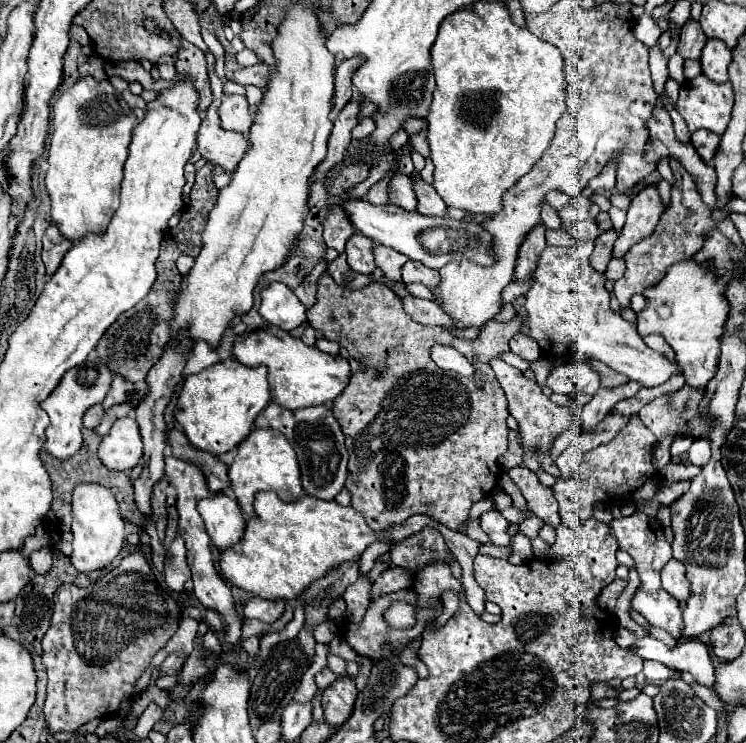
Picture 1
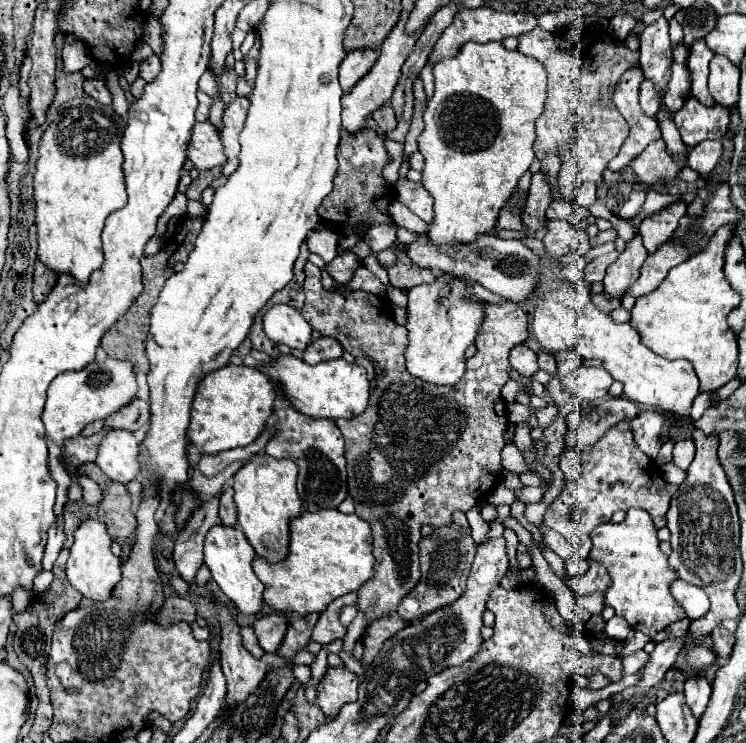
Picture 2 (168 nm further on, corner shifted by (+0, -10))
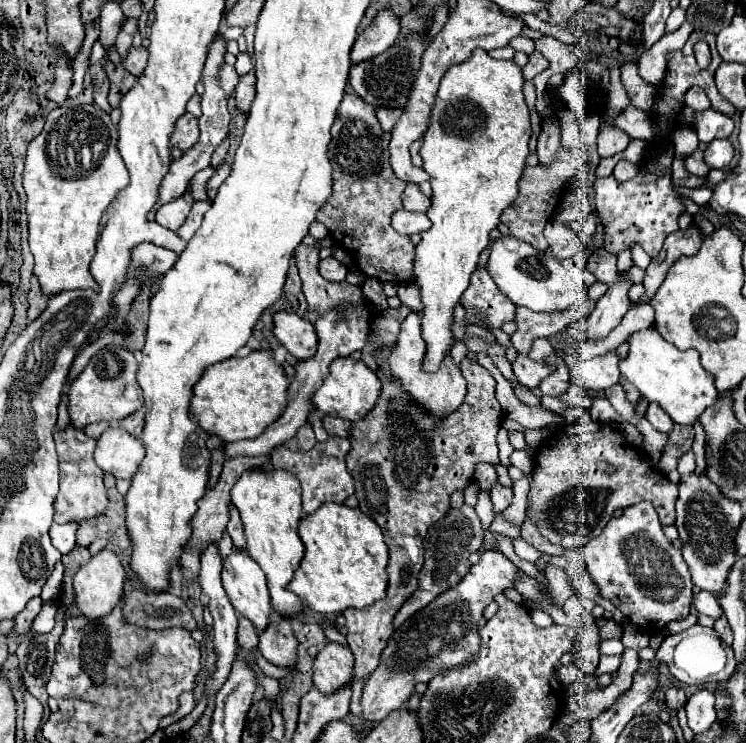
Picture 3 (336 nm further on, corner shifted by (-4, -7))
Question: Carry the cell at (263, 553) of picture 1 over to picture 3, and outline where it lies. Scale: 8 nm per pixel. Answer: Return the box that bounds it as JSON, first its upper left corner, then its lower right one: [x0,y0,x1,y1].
[289,503,389,615]

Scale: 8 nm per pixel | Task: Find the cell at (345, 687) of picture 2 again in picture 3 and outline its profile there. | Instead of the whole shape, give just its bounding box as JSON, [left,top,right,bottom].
[313,643,353,693]

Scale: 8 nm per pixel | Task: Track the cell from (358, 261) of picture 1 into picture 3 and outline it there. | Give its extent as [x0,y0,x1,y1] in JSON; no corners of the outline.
[317,257,347,281]

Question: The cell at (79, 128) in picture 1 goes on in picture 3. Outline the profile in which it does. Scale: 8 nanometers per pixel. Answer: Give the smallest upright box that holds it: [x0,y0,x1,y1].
[23,105,129,297]

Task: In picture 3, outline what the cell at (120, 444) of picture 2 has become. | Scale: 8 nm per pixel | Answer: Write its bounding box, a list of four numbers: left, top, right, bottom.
[93,425,143,479]

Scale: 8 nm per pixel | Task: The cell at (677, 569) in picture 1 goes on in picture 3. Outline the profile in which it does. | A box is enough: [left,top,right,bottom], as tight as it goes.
[693,591,723,619]

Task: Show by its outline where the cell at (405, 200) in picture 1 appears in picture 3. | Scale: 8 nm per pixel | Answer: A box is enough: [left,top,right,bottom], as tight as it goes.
[391,211,431,235]

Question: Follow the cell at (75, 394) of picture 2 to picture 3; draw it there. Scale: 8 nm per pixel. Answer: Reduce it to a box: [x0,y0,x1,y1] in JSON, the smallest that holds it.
[67,343,143,429]

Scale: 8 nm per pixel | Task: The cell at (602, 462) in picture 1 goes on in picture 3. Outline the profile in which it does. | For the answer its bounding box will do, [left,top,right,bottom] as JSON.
[527,423,677,547]

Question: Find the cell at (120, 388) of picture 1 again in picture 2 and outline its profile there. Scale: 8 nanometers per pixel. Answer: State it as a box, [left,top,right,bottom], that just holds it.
[105,398,149,430]

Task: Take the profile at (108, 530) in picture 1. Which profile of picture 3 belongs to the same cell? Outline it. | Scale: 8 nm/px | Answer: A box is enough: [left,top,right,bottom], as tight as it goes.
[73,551,125,621]

